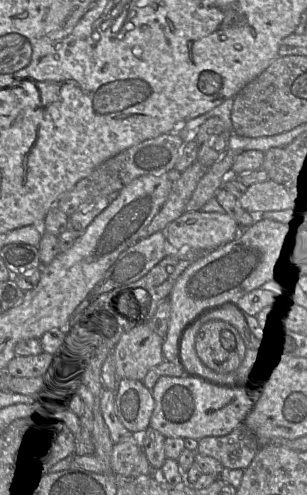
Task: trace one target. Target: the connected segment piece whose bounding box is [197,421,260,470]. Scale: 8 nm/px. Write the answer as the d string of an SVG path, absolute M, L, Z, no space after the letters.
M243 421L227 435L198 440L197 452L215 458L225 468L245 470L259 449L256 435Z

